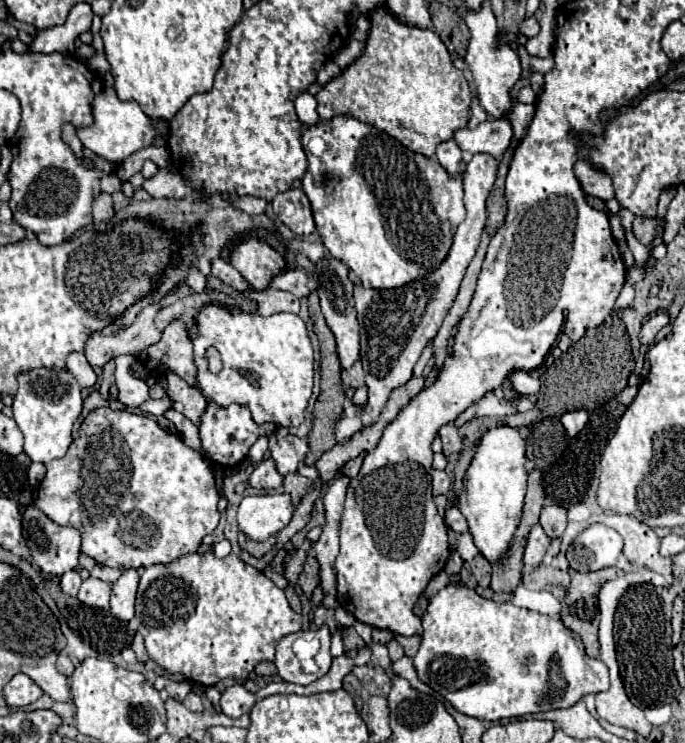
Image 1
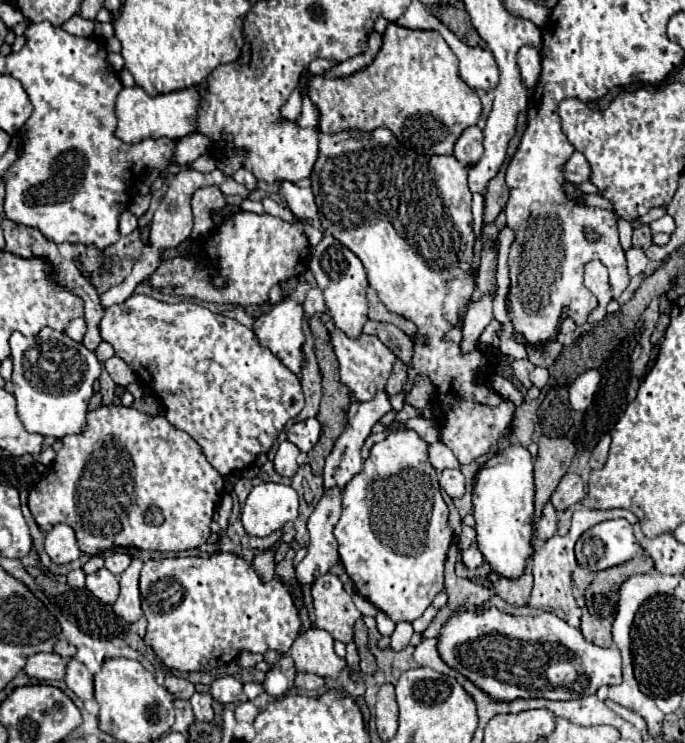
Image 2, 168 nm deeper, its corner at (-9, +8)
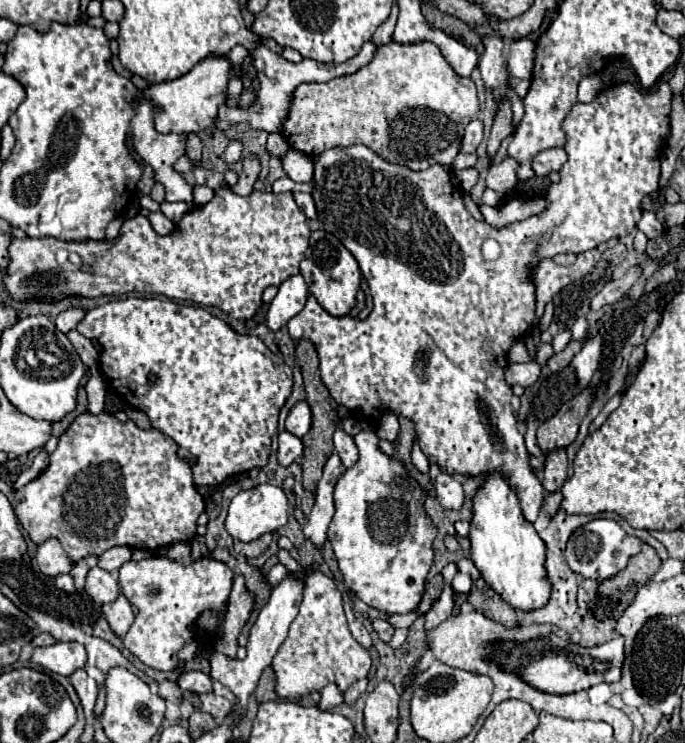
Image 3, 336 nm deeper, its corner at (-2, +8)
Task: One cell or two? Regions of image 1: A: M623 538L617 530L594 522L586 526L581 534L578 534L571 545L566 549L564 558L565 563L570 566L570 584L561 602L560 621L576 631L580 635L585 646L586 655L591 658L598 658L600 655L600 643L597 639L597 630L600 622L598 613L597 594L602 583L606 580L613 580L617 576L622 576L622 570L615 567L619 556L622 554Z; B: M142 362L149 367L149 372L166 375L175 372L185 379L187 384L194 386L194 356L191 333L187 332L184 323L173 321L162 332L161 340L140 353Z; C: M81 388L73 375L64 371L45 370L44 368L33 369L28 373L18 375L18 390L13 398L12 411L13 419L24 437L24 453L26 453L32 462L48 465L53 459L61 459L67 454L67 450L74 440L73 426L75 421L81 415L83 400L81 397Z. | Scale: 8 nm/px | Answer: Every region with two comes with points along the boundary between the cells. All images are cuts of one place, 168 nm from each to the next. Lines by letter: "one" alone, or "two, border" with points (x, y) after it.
A: two, border (614, 566), (606, 566), (585, 572), (570, 568)
B: one
C: one

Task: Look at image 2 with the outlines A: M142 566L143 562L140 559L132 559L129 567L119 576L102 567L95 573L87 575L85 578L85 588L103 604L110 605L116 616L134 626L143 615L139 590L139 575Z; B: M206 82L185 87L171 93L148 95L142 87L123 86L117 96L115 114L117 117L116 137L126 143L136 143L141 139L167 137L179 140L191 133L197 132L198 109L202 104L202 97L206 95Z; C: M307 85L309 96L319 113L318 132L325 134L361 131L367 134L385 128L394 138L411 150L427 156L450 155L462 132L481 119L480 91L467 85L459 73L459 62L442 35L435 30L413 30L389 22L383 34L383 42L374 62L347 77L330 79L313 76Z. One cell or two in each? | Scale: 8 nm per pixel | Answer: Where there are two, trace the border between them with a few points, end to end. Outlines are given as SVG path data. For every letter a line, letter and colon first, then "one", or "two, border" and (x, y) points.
A: two, border (119, 576), (118, 596), (110, 605)
B: one
C: one

